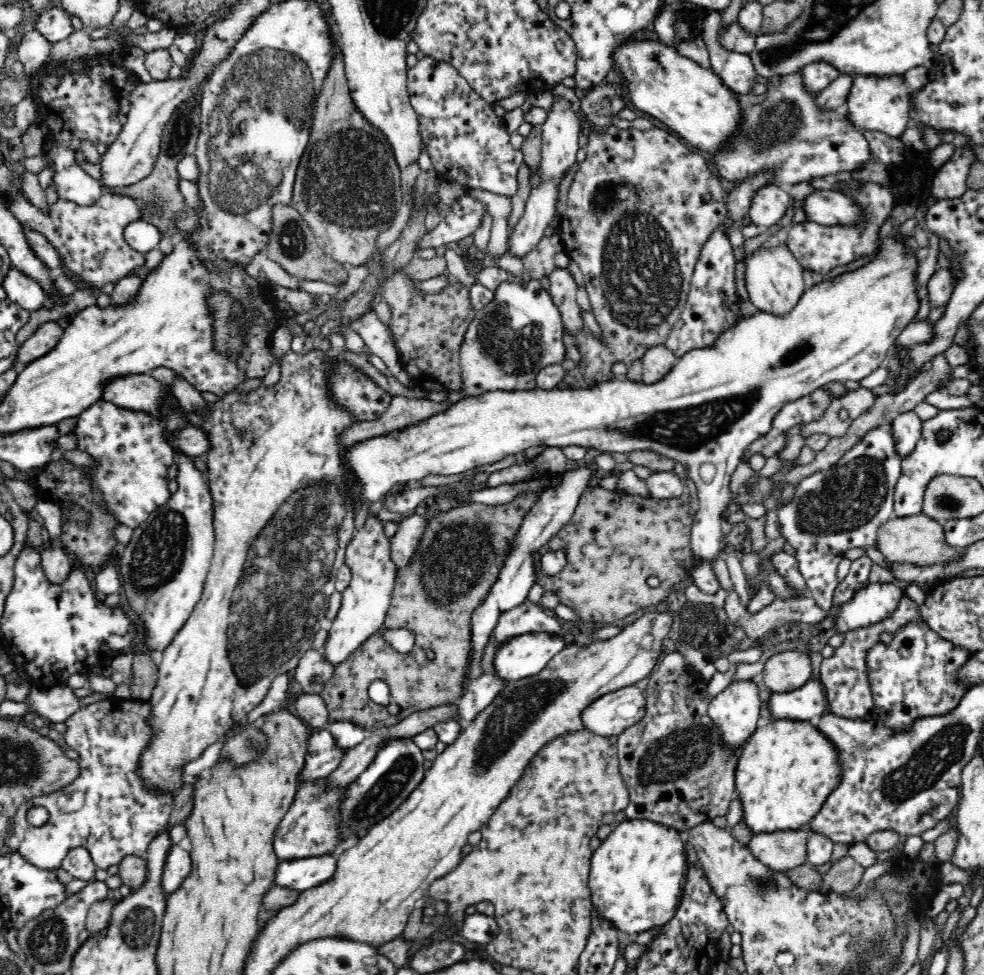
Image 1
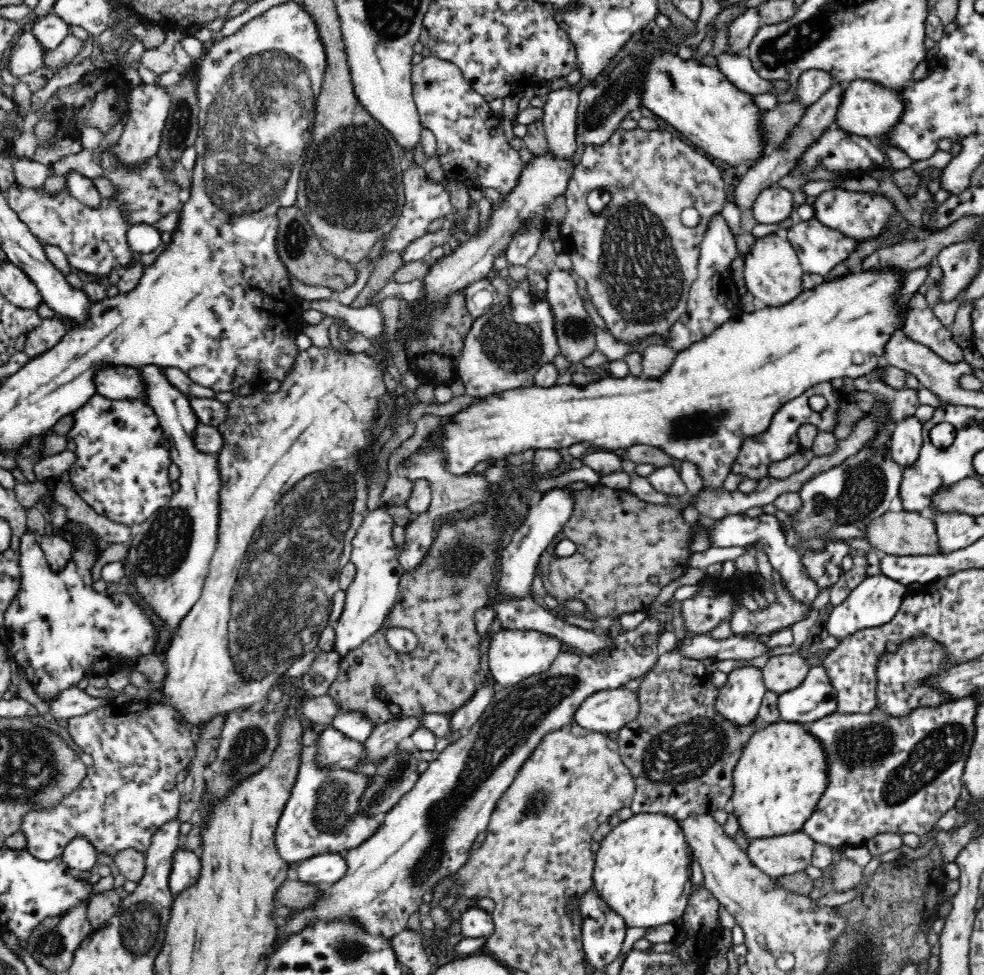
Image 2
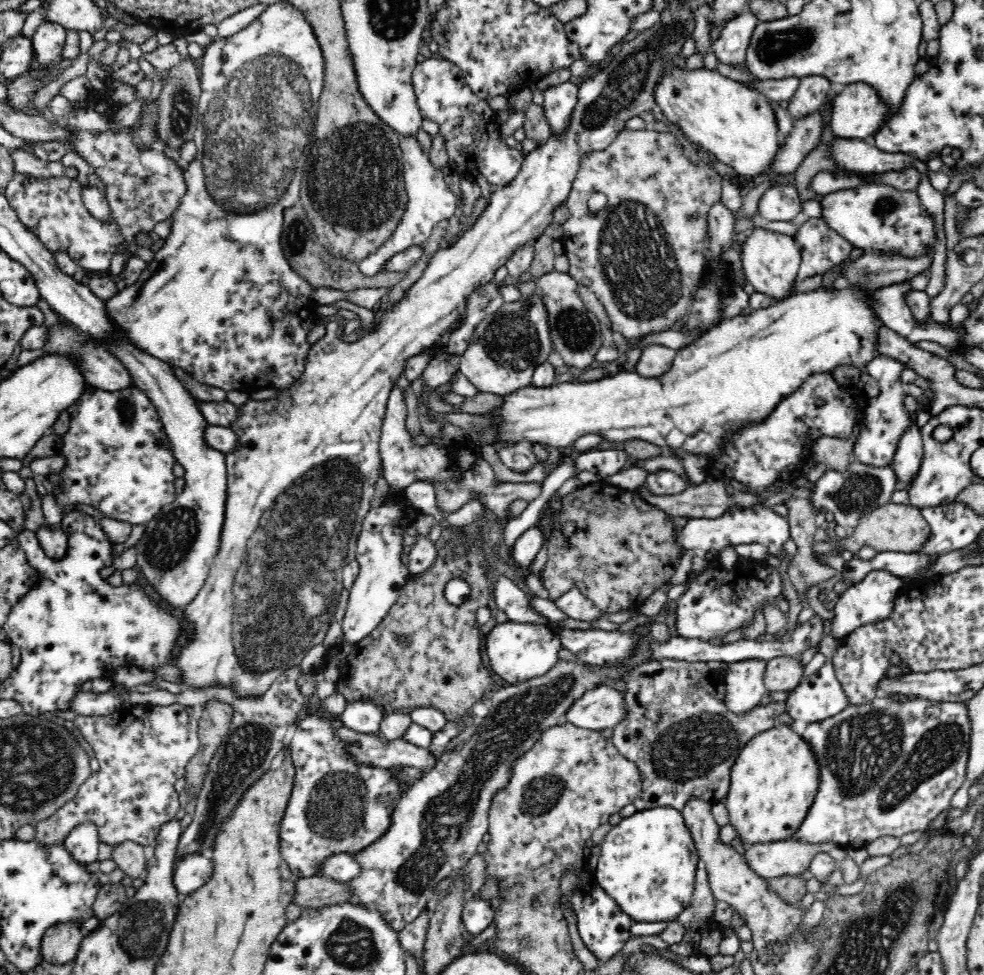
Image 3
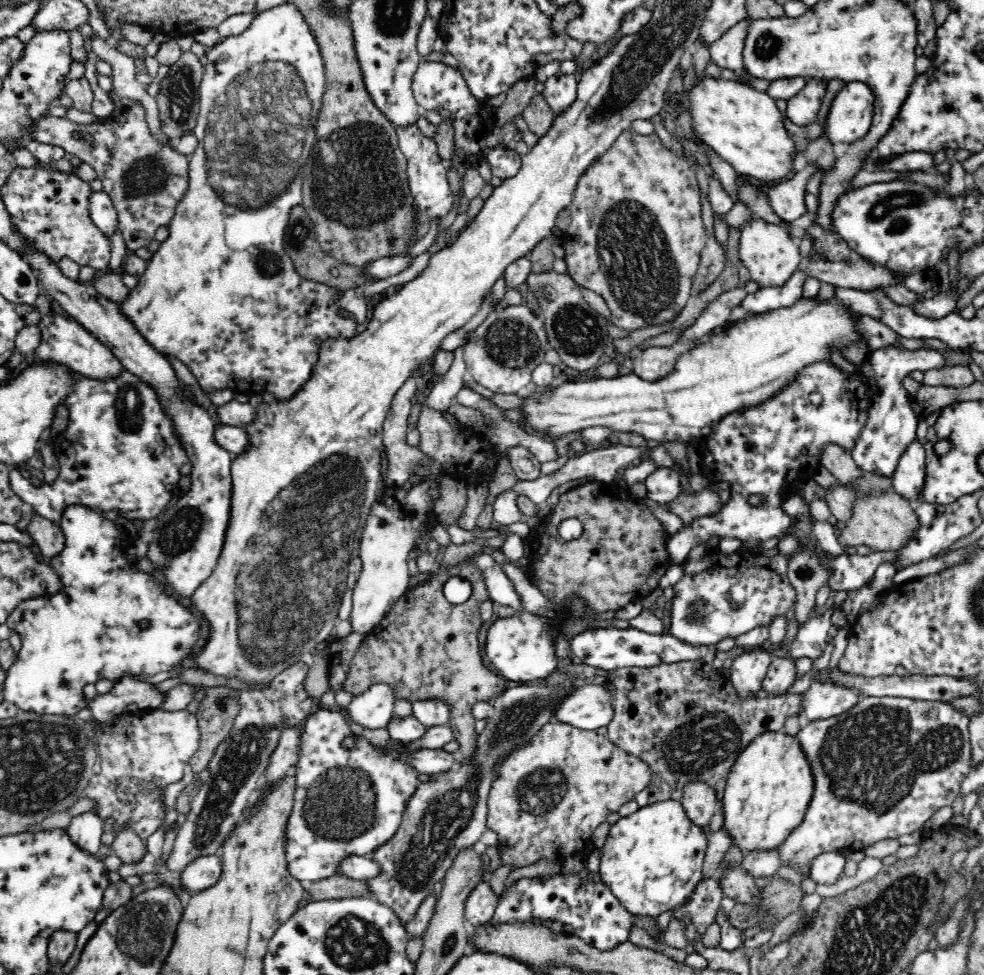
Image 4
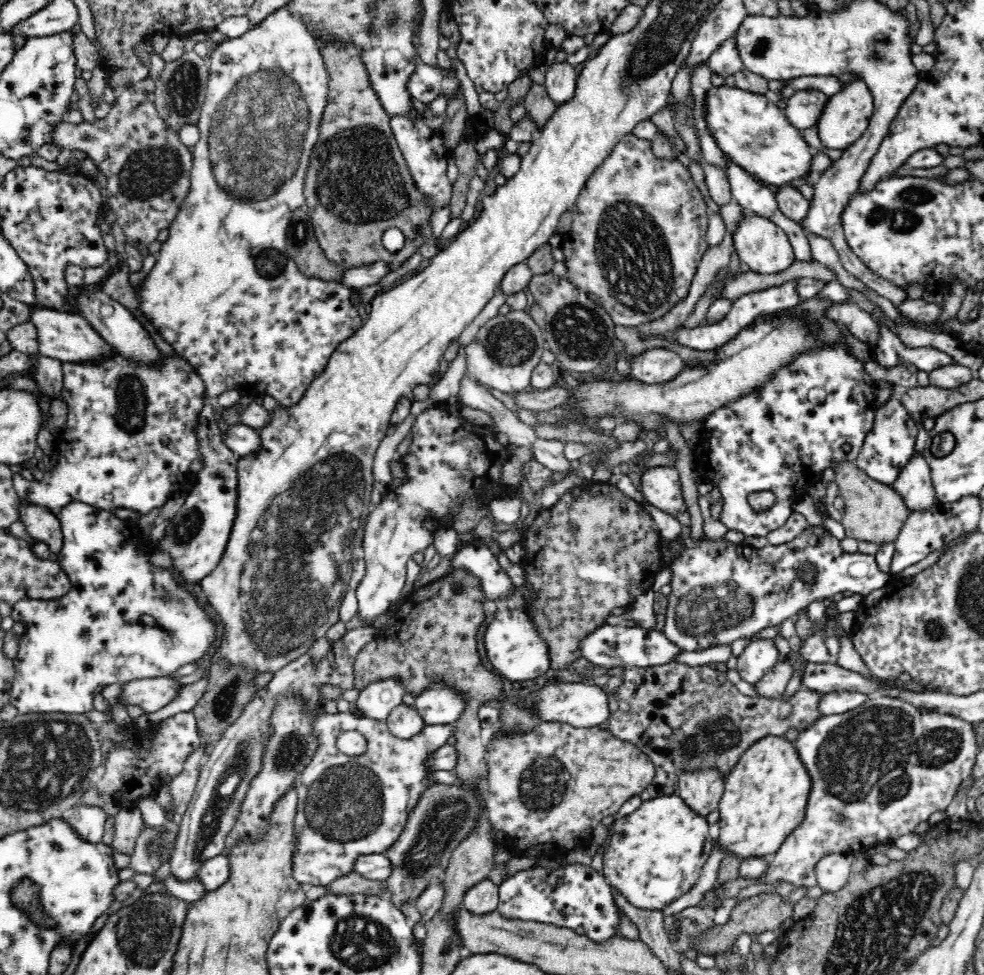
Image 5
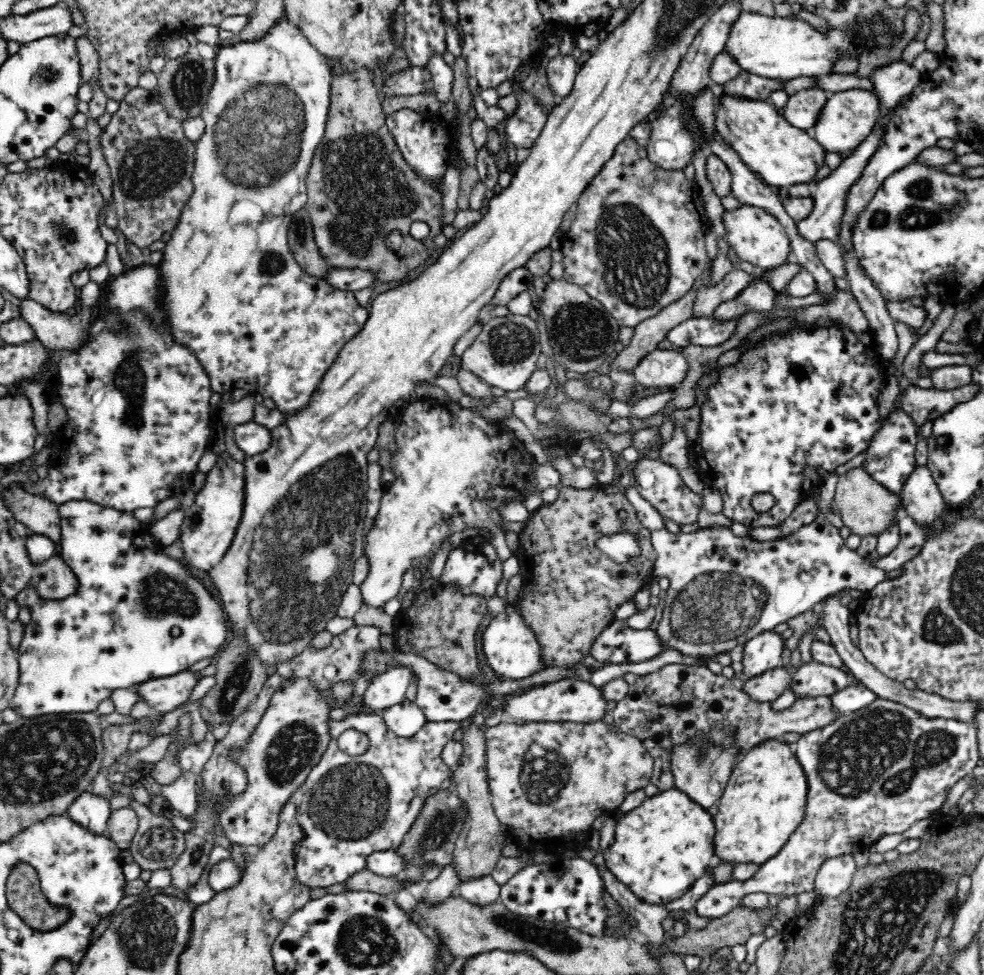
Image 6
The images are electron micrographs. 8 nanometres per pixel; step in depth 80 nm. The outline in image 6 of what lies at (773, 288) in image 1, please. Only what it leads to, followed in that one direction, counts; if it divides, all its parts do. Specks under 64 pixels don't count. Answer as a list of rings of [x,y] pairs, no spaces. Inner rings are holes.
[[[741,204],[737,210],[725,212],[723,219],[726,227],[725,240],[739,256],[740,262],[750,262],[756,270],[762,272],[781,267],[789,262],[789,254],[792,252],[788,233],[778,219],[770,216],[764,209]]]

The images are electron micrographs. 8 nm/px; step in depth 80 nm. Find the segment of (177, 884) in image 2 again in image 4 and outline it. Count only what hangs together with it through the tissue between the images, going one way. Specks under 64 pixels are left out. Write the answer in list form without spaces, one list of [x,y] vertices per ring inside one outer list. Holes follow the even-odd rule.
[[[218,855],[198,856],[178,872],[180,886],[189,893],[196,893],[214,884],[220,875]]]

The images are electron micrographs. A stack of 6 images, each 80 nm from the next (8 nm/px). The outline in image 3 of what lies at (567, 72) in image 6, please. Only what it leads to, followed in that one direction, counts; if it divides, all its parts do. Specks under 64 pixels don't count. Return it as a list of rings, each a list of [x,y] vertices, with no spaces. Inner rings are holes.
[[[567,81],[544,92],[544,115],[551,135],[563,135],[576,108],[579,88]]]

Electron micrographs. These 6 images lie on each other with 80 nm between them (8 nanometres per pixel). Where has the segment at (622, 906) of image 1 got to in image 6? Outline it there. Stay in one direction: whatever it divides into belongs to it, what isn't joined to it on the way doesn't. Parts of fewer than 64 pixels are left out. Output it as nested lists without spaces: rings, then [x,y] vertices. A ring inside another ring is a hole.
[[[672,788],[651,796],[634,808],[624,813],[615,825],[614,842],[604,852],[605,867],[622,883],[638,901],[654,905],[665,905],[680,898],[696,882],[708,866],[715,862],[715,824],[706,809],[692,801],[682,791]]]

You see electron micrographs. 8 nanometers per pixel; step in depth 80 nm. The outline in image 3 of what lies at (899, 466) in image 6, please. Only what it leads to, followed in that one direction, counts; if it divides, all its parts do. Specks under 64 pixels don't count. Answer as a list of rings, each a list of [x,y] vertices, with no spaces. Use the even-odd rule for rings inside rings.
[[[884,355],[874,357],[866,366],[868,374],[873,376],[879,384],[879,394],[869,399],[865,412],[859,419],[857,440],[852,455],[865,465],[891,466],[894,452],[896,452],[896,444],[914,419],[904,409],[904,396],[908,392],[900,383],[900,372],[905,368],[900,361]]]

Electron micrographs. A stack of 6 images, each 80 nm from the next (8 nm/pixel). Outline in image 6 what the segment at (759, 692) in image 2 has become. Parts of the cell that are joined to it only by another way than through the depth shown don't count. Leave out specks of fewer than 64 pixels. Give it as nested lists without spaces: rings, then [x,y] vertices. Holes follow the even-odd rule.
[[[764,631],[744,644],[742,672],[746,679],[781,666],[783,639],[781,634]]]

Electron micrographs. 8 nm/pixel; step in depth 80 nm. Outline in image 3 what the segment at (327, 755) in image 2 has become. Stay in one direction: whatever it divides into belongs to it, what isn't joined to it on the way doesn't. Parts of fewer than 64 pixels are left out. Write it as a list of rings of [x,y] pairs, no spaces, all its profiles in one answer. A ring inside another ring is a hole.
[[[342,725],[334,728],[334,739],[338,739],[342,743],[342,751],[350,753],[348,759],[354,763],[354,765],[366,765],[374,768],[388,769],[390,766],[410,766],[412,768],[420,768],[425,773],[426,770],[430,770],[434,764],[436,764],[437,758],[432,756],[430,749],[424,749],[406,742],[403,738],[390,741],[389,743],[382,743],[378,741],[378,737],[374,734],[364,735],[352,729],[348,729]]]

